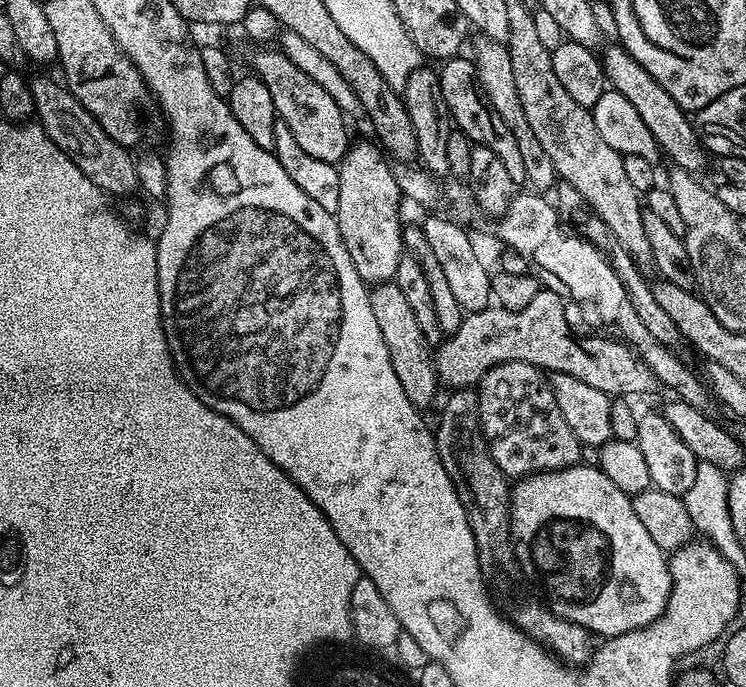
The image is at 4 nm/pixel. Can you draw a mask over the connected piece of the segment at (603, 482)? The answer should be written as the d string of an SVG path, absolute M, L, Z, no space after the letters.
M581 462L557 472L535 472L533 476L517 479L510 488L508 526L510 529L510 547L516 554L519 571L525 577L540 576L541 582L544 583L543 599L546 601L550 611L558 618L574 622L597 637L600 635L600 638L607 638L618 634L626 634L635 628L645 628L647 624L654 622L662 614L672 589L672 576L668 572L669 557L654 543L654 538L650 538L650 534L642 526L642 521L638 518L638 514L634 514L632 497L627 492L618 490L618 486L614 486L614 482L610 482L610 478L606 478L606 474L602 474L599 466Z

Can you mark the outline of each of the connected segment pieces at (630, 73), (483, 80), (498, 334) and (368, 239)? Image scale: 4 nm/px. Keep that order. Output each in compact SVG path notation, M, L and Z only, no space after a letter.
M612 42L608 46L609 48L605 47L602 52L607 87L618 90L618 94L623 94L634 105L634 110L638 110L642 122L646 122L650 134L654 134L657 147L665 157L668 155L673 160L671 163L675 167L681 168L683 172L700 174L704 168L706 149L693 121L692 124L688 121L691 120L689 113L680 108L678 102L674 102L674 98L666 94L666 90L662 90L660 83L624 49L623 44Z
M487 38L477 39L476 56L474 63L478 82L490 98L490 106L498 110L502 122L510 126L510 134L514 134L514 142L518 142L518 150L522 153L522 163L526 165L526 181L537 193L548 194L555 189L558 177L554 170L554 162L550 162L550 154L542 150L542 142L534 138L534 130L530 127L530 122L526 122L526 110L522 110L522 102L518 98L518 85L514 83L514 66L510 66L510 54L507 43Z
M540 290L522 310L489 306L475 313L474 318L465 318L459 330L435 345L437 381L443 387L445 384L448 390L471 389L479 385L480 379L494 366L526 362L548 374L571 374L581 382L602 390L610 398L633 398L639 392L657 390L653 371L623 339L588 336L579 340L568 325L564 302L563 295Z
M370 142L351 143L337 165L339 196L338 210L334 215L342 242L350 254L350 262L354 262L354 270L358 270L365 284L375 286L395 277L398 262L406 253L405 225L400 220L402 195L385 153L377 143Z

